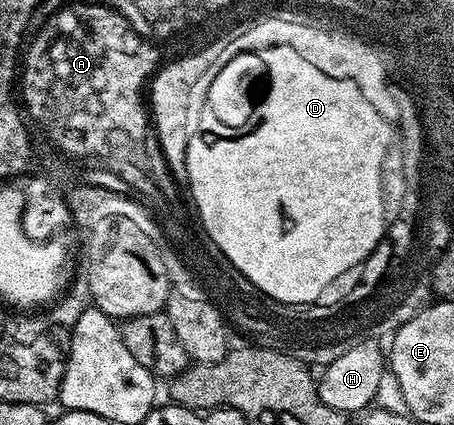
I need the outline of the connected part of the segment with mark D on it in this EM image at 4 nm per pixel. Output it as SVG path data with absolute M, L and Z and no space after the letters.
M268 47L262 50L260 56L262 72L258 74L258 86L252 90L248 86L246 98L252 100L252 106L210 106L204 104L200 109L200 119L194 128L194 132L188 141L186 148L186 172L188 173L188 190L192 194L191 205L199 217L199 222L209 233L218 248L226 256L230 264L250 284L257 286L262 293L279 302L286 304L298 304L299 306L311 306L321 301L324 289L335 278L343 276L347 270L355 271L363 263L367 263L368 257L375 251L379 242L386 238L386 221L384 222L384 206L386 199L379 194L379 182L377 181L377 166L389 146L392 137L390 129L382 120L381 111L366 100L363 90L359 90L356 84L349 80L336 80L333 77L320 74L320 70L312 70L304 58L296 58L292 50L276 50Z

